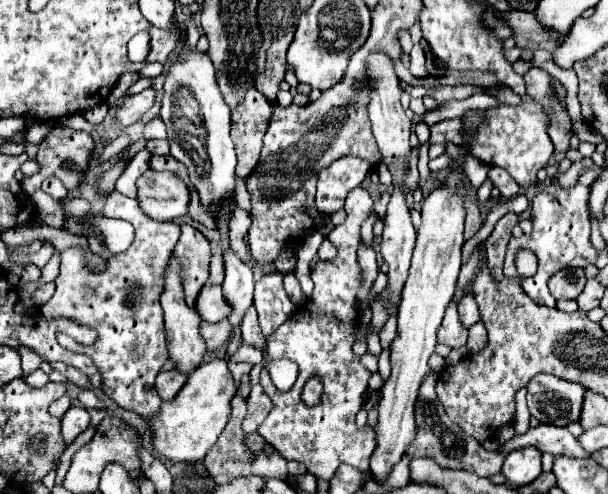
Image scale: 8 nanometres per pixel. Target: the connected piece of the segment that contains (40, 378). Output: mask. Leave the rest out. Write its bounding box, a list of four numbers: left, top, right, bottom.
[23,370,51,388]

